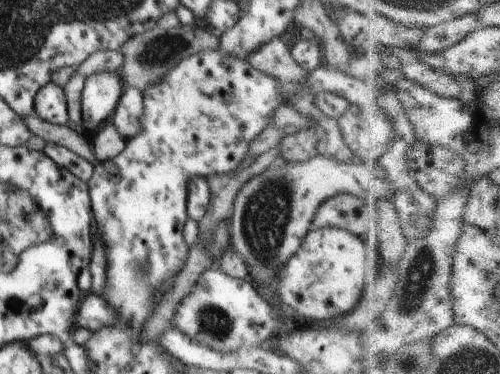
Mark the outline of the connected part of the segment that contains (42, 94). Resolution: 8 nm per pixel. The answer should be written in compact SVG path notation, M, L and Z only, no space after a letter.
M52 82L37 91L34 109L37 116L44 121L54 125L69 125L68 104L64 90Z

